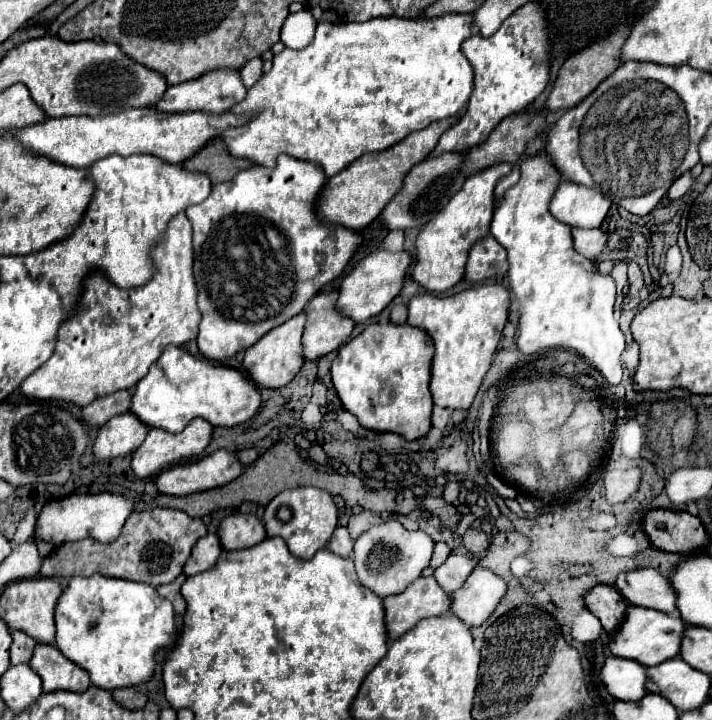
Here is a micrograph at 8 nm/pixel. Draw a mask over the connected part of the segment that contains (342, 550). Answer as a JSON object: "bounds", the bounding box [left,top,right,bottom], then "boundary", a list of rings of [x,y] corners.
{"bounds":[328,527,354,557],"boundary":[[[336,527],[330,543],[328,543],[328,549],[340,557],[350,557],[352,555],[352,547],[354,547],[354,539],[350,537],[348,529],[346,527]]]}

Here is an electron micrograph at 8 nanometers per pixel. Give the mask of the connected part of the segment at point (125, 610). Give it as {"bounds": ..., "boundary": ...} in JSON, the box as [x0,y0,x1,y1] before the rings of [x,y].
{"bounds":[56,575,178,691],"boundary":[[[104,575],[72,577],[56,605],[56,647],[64,653],[64,657],[88,671],[90,683],[100,689],[114,691],[150,681],[156,669],[156,653],[160,649],[172,649],[176,639],[178,629],[174,607],[156,591],[156,587],[146,583],[112,579]]]}

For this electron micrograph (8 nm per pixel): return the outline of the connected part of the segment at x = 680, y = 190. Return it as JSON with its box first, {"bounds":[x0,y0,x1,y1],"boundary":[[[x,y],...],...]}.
{"bounds":[666,173,692,201],"boundary":[[[684,173],[682,177],[678,177],[676,181],[674,181],[674,185],[668,189],[668,193],[666,193],[666,197],[670,199],[670,201],[676,201],[676,199],[680,199],[688,189],[690,189],[690,185],[692,185],[692,175],[690,173]]]}

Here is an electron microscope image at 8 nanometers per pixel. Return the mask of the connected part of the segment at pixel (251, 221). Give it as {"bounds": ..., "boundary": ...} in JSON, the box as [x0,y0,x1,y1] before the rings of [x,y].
{"bounds":[186,155,362,361],"boundary":[[[280,155],[276,159],[274,169],[270,167],[262,167],[262,165],[254,165],[250,169],[244,169],[240,173],[236,173],[230,181],[222,181],[216,183],[210,191],[210,195],[198,203],[186,209],[186,215],[192,223],[194,229],[194,279],[196,279],[196,287],[198,287],[198,309],[202,313],[202,321],[200,321],[200,331],[198,331],[198,349],[200,353],[210,359],[210,361],[224,361],[232,355],[236,355],[238,351],[246,351],[248,347],[252,347],[262,335],[266,335],[270,329],[286,323],[288,319],[296,317],[298,313],[302,313],[304,305],[330,281],[338,279],[344,271],[344,267],[348,265],[352,253],[356,251],[356,247],[362,243],[362,237],[358,233],[346,233],[346,229],[326,229],[326,225],[318,225],[318,221],[314,221],[314,213],[310,213],[310,209],[314,209],[314,197],[318,197],[318,189],[322,189],[322,181],[326,181],[326,175],[322,173],[322,169],[310,165],[308,161],[298,161],[294,157],[286,157]]]}

